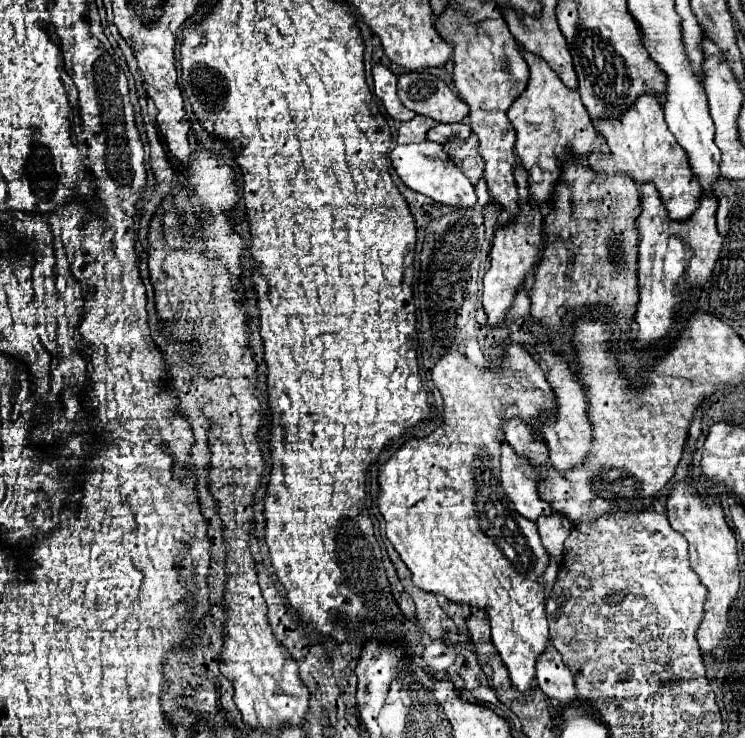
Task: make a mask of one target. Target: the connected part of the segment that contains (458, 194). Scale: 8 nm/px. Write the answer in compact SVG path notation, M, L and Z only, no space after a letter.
M418 142L418 144L406 144L406 146L396 146L390 154L392 166L396 170L396 174L402 178L402 182L432 198L438 204L446 204L446 206L456 206L456 208L474 208L476 206L476 192L474 192L474 184L454 166L454 162L444 154L442 146L438 142Z

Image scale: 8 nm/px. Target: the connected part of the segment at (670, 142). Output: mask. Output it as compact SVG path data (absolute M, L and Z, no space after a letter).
M644 94L640 96L628 112L618 120L594 120L594 126L602 138L606 138L610 152L592 152L588 156L588 168L596 174L628 174L636 180L636 186L644 186L652 182L662 198L668 216L676 222L688 220L692 212L700 204L700 186L692 170L688 168L688 156L684 156L682 148L676 144L672 132L664 122L664 110L656 96Z

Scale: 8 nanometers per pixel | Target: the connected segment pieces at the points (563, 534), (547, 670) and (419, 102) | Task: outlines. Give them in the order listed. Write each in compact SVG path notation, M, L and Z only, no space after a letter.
M552 514L548 518L542 516L540 520L536 520L536 526L542 538L542 546L546 548L550 558L560 564L564 554L564 542L572 532L572 522L560 514Z
M548 646L548 650L538 658L536 662L536 682L538 688L556 704L556 706L570 706L576 702L576 690L574 690L574 678L570 670L564 666L560 652L556 652L554 646Z
M406 72L398 76L398 98L408 110L436 122L462 122L470 110L446 82L428 72Z

